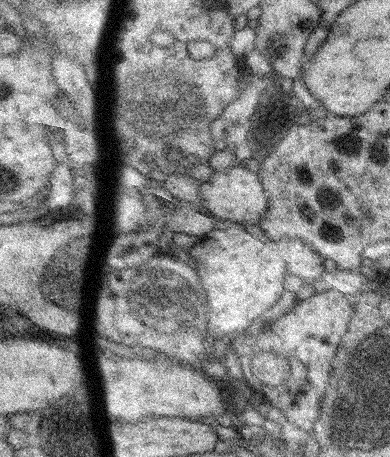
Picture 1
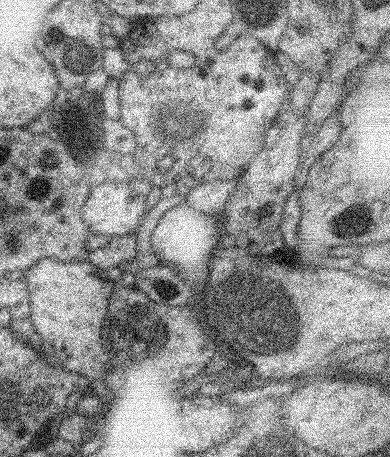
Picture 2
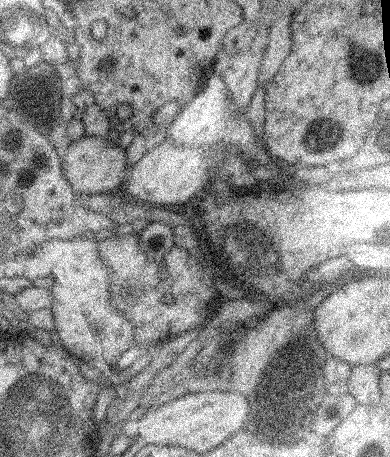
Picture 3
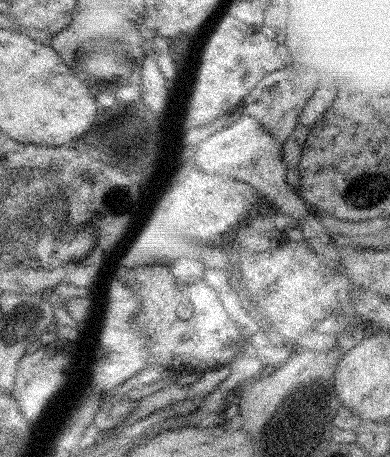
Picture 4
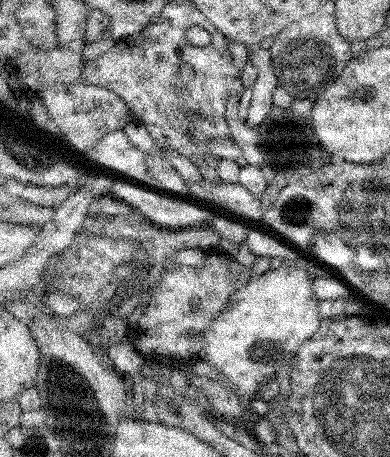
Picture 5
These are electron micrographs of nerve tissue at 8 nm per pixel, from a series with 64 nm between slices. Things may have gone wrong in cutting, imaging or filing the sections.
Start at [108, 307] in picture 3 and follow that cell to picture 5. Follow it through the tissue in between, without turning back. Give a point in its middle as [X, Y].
[267, 321]

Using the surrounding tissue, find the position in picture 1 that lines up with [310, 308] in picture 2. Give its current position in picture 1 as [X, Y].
[30, 265]

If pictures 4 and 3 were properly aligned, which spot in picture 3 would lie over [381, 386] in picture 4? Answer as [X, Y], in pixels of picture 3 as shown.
[365, 327]

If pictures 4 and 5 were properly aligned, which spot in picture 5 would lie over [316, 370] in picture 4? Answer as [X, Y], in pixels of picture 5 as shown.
[62, 354]

